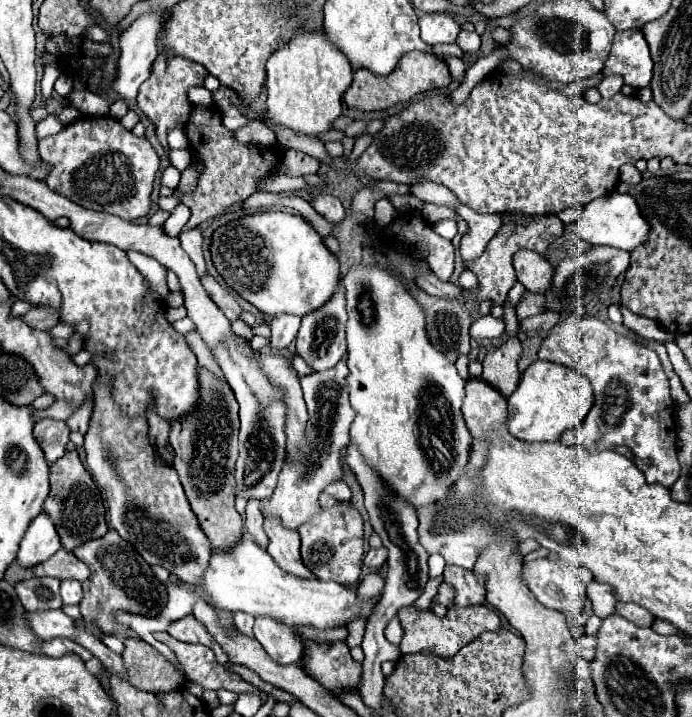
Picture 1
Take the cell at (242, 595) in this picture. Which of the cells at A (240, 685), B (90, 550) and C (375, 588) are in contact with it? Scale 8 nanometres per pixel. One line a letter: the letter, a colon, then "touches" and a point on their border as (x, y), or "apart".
A: touches (172, 651)
B: touches (139, 614)
C: touches (364, 596)

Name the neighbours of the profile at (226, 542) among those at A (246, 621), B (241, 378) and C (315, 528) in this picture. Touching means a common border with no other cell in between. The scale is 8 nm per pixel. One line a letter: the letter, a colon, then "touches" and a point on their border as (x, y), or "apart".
A: apart
B: touches (237, 434)
C: apart

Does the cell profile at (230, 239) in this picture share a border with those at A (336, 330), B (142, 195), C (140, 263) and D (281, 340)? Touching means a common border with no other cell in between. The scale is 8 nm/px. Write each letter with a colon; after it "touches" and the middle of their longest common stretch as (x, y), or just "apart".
A: touches (323, 303)
B: apart
C: apart
D: touches (287, 314)

